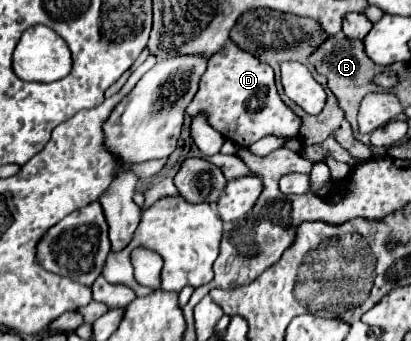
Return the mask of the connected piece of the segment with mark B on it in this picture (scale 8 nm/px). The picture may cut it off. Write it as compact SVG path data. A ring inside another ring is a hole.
M344 34L338 36L330 36L328 40L324 40L312 54L310 54L310 62L314 64L314 68L326 76L326 80L330 82L330 90L336 94L340 106L346 112L346 120L352 126L352 134L356 140L360 140L362 144L370 144L370 134L358 134L358 124L356 124L356 114L358 114L358 106L362 102L362 98L370 92L382 92L380 86L374 86L370 80L374 74L388 70L382 66L372 64L372 60L368 60L362 40L350 40Z

